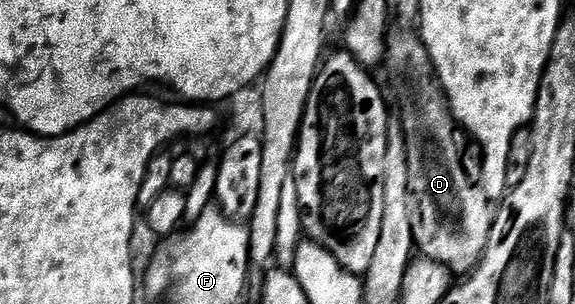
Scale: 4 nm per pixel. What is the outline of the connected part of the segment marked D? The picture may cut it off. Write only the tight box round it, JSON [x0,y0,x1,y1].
[384,28,494,276]

